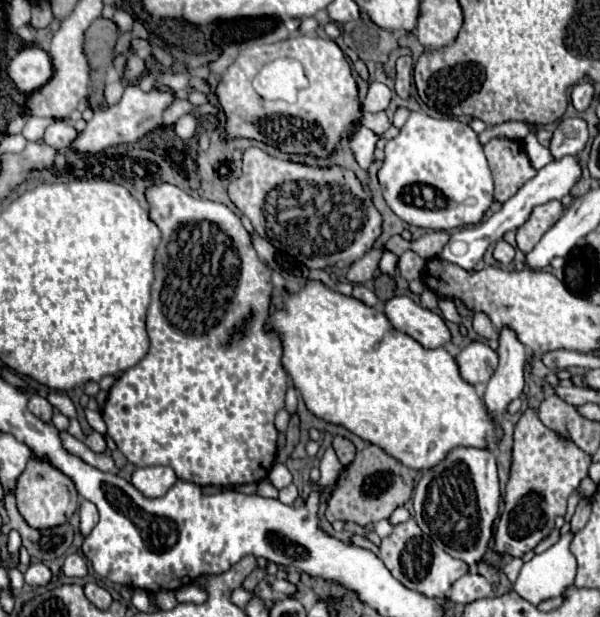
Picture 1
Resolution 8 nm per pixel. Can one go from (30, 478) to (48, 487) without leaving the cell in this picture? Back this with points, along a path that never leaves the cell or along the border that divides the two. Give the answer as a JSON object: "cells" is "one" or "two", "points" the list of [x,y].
{"cells":"one","points":[[38,485]]}

